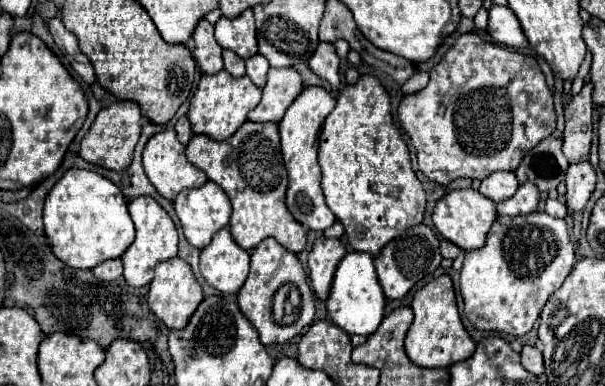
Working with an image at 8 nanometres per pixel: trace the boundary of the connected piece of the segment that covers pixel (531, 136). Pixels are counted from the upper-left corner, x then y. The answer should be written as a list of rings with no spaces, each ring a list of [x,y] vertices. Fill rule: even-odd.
[[[469,32],[431,70],[429,84],[401,100],[399,120],[417,148],[419,170],[447,186],[457,178],[483,180],[497,170],[515,172],[523,156],[553,134],[557,116],[553,94],[533,56]]]

